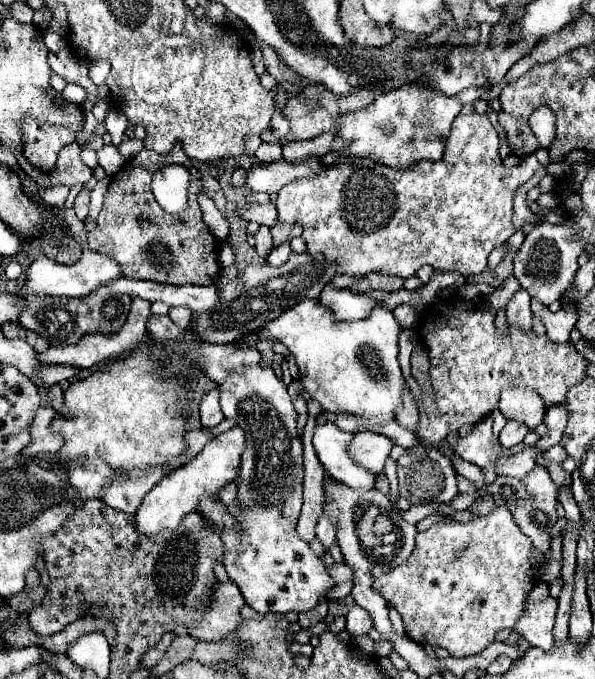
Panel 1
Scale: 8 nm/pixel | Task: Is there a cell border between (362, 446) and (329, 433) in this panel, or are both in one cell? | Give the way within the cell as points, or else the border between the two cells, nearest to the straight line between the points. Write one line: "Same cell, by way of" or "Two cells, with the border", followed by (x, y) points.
Two cells, with the border (355, 435), (353, 442), (348, 448), (352, 460), (358, 466), (363, 466), (380, 476)

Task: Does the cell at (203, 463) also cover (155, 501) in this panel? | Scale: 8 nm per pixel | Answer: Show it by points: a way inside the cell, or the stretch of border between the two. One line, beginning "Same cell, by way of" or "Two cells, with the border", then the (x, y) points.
Same cell, by way of (180, 482)

